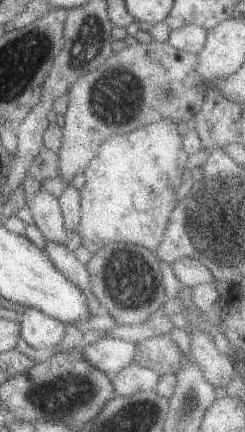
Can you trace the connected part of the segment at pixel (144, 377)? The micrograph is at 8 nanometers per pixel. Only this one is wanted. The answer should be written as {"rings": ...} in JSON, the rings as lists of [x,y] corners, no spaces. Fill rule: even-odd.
{"rings":[[[132,362],[126,368],[110,376],[115,397],[130,396],[140,391],[154,391],[159,375],[153,370]]]}

